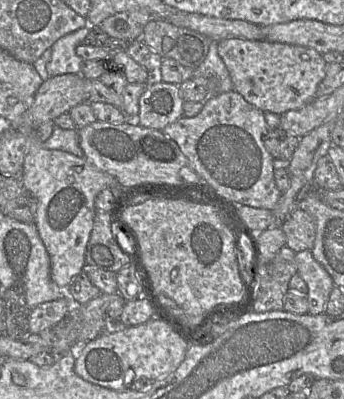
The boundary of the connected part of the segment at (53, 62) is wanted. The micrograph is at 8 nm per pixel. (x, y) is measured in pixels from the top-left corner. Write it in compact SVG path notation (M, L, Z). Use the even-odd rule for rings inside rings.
M87 24L85 27L66 34L51 46L51 59L46 64L50 77L63 74L81 74L83 59L76 54L76 47L81 45L94 26Z

